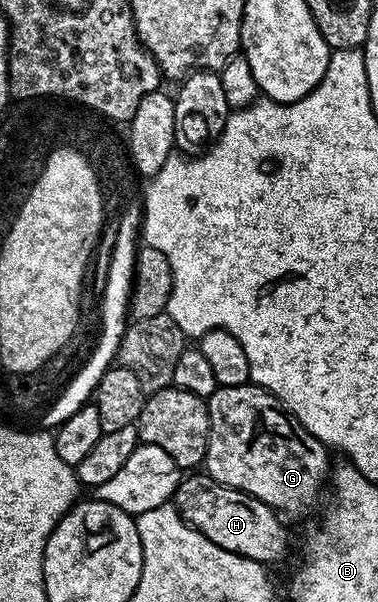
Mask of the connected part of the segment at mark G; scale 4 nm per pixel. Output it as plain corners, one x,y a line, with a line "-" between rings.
252,382
234,387
218,387
207,402
209,436
203,467
212,479
231,489
239,489
286,516
301,515
316,505
317,498
321,495
321,486
324,483
326,486
331,471
330,452
324,443
307,433
307,429
303,429
301,422
270,391
265,391

